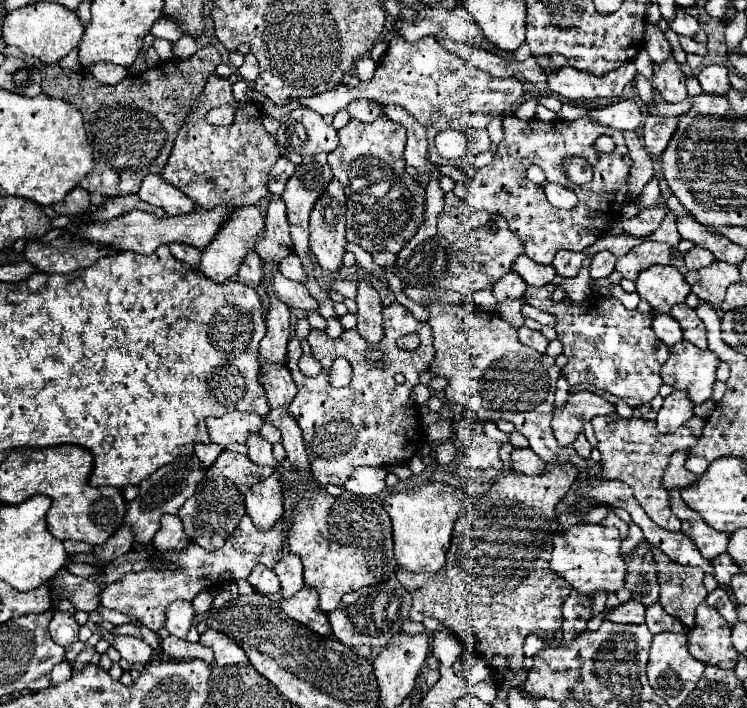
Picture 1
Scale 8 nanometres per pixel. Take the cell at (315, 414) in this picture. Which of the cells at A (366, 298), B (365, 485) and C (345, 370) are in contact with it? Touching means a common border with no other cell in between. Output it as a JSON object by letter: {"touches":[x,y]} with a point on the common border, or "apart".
{"A":{"touches":[383,331]},"B":{"touches":[363,466]},"C":{"touches":[331,366]}}

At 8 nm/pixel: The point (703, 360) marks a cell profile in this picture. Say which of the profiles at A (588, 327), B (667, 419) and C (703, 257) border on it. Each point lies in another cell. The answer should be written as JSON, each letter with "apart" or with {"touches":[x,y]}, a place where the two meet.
{"A":{"touches":[664,363]},"B":{"touches":[686,394]},"C":"apart"}

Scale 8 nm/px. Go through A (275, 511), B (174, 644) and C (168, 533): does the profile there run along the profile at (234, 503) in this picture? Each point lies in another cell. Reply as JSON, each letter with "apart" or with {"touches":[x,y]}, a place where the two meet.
{"A":{"touches":[250,489]},"B":"apart","C":{"touches":[183,528]}}

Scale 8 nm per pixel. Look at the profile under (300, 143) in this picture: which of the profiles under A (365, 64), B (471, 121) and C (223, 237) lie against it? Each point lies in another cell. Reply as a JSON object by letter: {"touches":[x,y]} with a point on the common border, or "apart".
{"A":"apart","B":{"touches":[316,111]},"C":"apart"}

